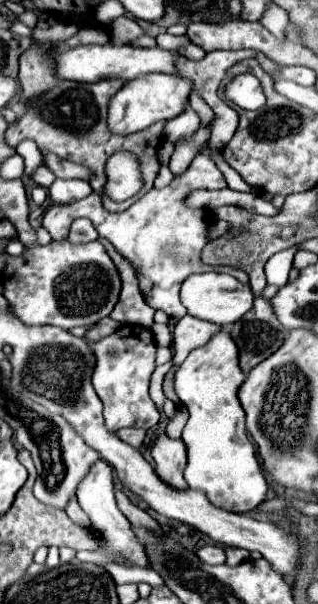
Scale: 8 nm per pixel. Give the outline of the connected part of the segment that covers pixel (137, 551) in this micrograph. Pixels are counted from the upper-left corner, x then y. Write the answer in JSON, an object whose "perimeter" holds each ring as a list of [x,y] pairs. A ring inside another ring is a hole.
{"perimeter":[[[97,461],[89,469],[85,479],[79,483],[79,487],[77,487],[79,505],[89,515],[91,523],[95,523],[95,529],[103,531],[103,539],[107,541],[107,549],[105,551],[97,551],[97,553],[79,551],[76,554],[76,558],[79,561],[91,563],[117,561],[117,563],[131,563],[131,565],[147,565],[147,561],[143,559],[143,547],[139,547],[139,543],[135,543],[135,533],[131,531],[131,523],[125,519],[125,515],[115,505],[113,487],[115,487],[113,485],[113,467],[109,463],[105,463],[105,461]],[[111,553],[115,553],[115,555],[111,555]]]}

